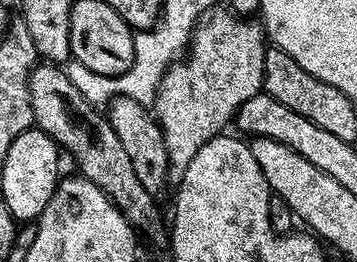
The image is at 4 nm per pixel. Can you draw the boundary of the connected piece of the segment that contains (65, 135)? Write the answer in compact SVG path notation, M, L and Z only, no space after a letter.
M38 62L33 65L29 73L29 97L33 122L42 132L46 132L57 143L58 149L73 155L78 164L80 175L86 176L107 198L111 198L113 205L127 218L127 222L142 237L145 236L153 244L168 245L170 229L161 221L161 214L157 210L158 201L147 190L143 190L143 182L131 167L131 157L126 148L119 143L119 134L109 124L104 115L79 90L75 90L71 78L67 78L64 67L48 62Z

